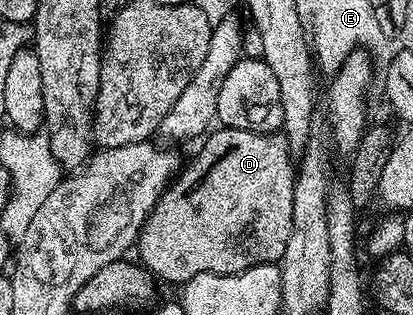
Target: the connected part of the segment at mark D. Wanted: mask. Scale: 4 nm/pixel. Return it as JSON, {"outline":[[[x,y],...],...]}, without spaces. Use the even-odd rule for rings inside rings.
{"outline":[[[232,126],[218,129],[212,129],[202,139],[203,147],[195,159],[188,166],[186,163],[164,190],[141,228],[137,258],[156,279],[182,284],[202,274],[240,274],[254,266],[278,264],[285,256],[285,244],[289,244],[289,232],[293,232],[293,188],[297,177],[297,162],[287,138],[281,132],[258,134]]]}

